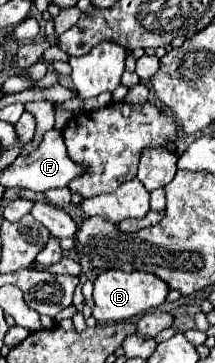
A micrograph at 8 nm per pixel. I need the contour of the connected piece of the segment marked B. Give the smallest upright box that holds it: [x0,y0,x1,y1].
[92,270,168,324]

